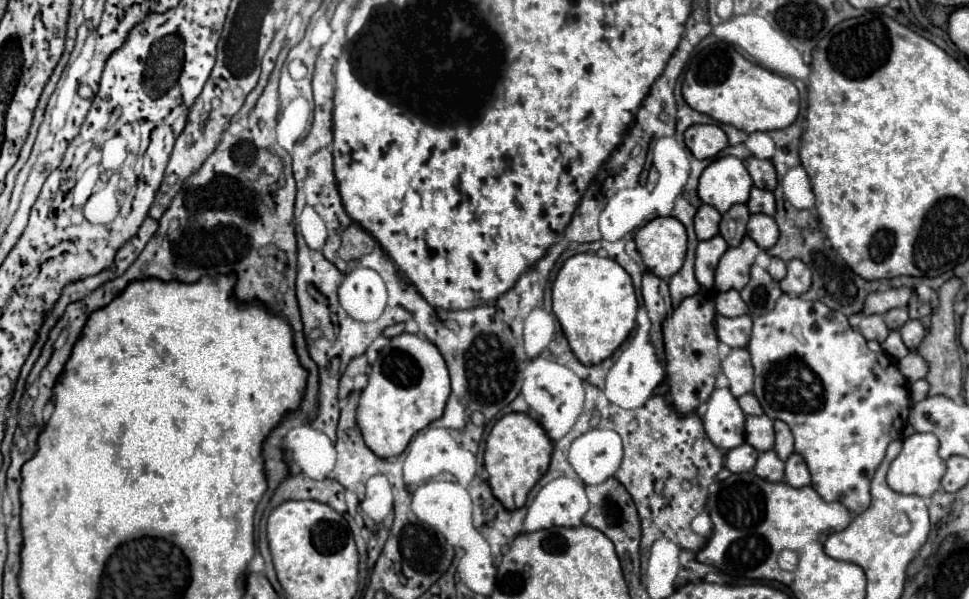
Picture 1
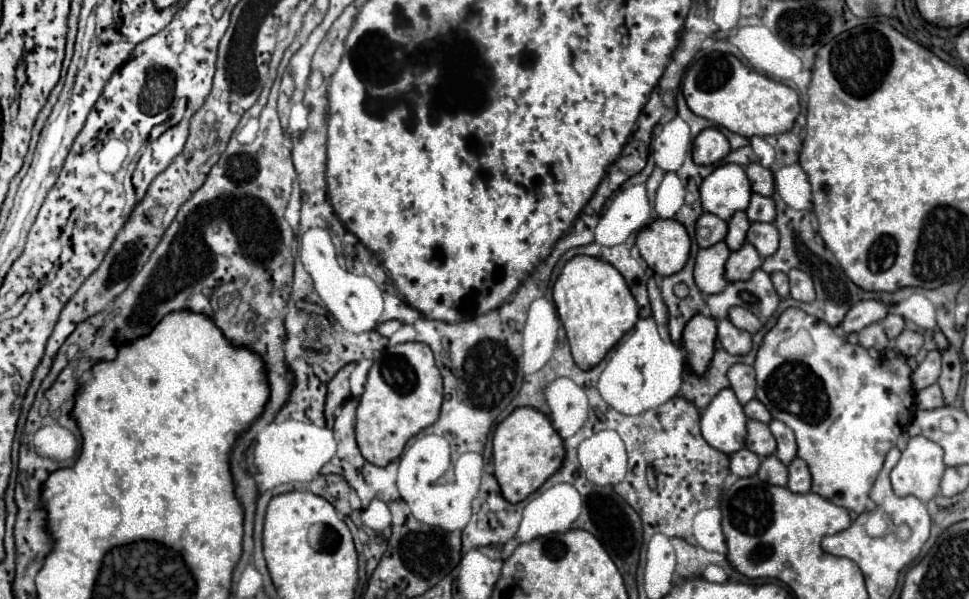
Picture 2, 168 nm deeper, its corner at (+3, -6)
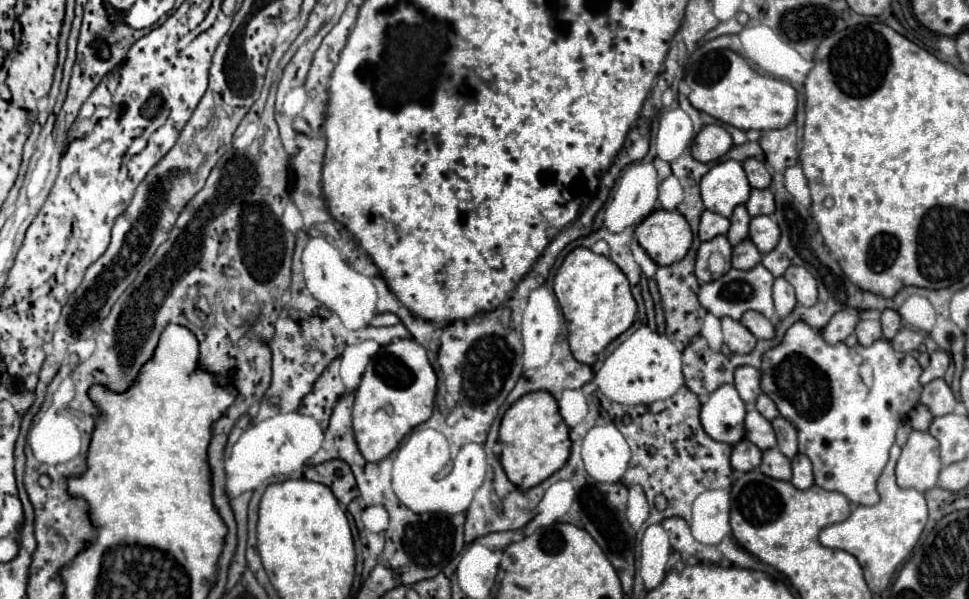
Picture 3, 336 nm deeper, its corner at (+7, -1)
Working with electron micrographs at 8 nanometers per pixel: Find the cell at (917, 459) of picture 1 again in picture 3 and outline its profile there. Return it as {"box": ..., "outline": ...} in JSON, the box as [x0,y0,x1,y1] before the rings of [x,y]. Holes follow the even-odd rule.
{"box":[896,430,940,492],"outline":[[[912,430],[902,456],[896,464],[896,482],[900,488],[916,488],[920,492],[938,484],[940,444],[928,432]]]}

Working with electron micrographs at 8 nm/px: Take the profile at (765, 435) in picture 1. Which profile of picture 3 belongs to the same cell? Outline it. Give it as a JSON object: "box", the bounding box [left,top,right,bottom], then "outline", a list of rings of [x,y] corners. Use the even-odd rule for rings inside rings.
{"box":[746,410,776,450],"outline":[[[750,410],[746,414],[746,438],[760,450],[776,446],[776,434],[772,430],[772,422],[766,420],[758,410]]]}

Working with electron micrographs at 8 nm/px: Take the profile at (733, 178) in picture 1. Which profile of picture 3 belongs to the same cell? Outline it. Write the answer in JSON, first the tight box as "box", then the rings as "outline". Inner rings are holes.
{"box":[700,160,750,216],"outline":[[[736,160],[718,162],[700,182],[702,202],[708,210],[730,216],[736,206],[746,204],[750,196],[750,184],[744,168]]]}

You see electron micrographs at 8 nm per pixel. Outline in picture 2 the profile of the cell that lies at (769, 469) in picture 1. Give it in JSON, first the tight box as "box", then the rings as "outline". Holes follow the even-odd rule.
{"box":[758,455,788,485],"outline":[[[768,455],[768,457],[764,457],[762,463],[760,463],[758,477],[760,477],[760,481],[764,481],[764,483],[786,485],[786,481],[788,481],[788,467],[786,467],[784,463],[780,463],[776,455]]]}

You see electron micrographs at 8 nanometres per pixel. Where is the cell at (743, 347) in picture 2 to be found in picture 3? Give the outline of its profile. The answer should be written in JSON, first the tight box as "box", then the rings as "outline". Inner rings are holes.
{"box":[722,318,758,354],"outline":[[[732,318],[722,320],[722,332],[724,332],[726,346],[734,354],[750,354],[758,342],[756,336],[746,326],[742,326],[740,322],[736,322]]]}

